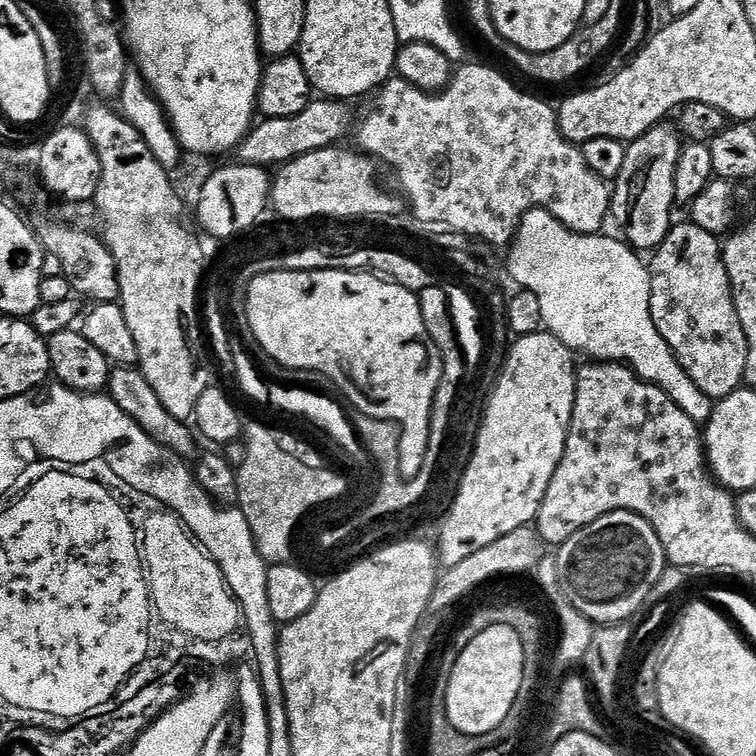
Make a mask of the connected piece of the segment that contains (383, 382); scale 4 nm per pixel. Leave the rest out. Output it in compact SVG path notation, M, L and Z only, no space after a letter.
M327 268L321 272L270 272L255 278L249 285L248 318L253 341L260 343L259 351L270 360L276 360L285 368L302 371L317 371L332 384L338 385L340 395L357 412L370 418L402 422L413 428L420 436L428 429L430 410L434 406L434 398L438 394L438 386L442 378L442 362L430 334L426 334L426 322L422 322L420 297L415 292L406 290L401 284L392 283L391 279L381 278L368 270L349 272L342 268Z

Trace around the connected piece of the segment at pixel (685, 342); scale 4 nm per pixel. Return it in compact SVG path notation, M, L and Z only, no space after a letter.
M691 220L675 223L651 255L649 272L651 318L654 319L655 329L670 346L679 364L694 380L694 384L714 402L736 392L743 385L749 350L745 330L734 308L732 287L719 237Z

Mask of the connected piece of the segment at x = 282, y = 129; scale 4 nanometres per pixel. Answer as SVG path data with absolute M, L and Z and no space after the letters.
M316 98L306 106L306 110L302 110L302 114L294 114L294 118L261 119L235 149L235 159L241 164L272 170L289 164L302 154L339 145L343 141L340 139L354 128L354 116L352 120L352 112L348 108L351 107L342 100Z

